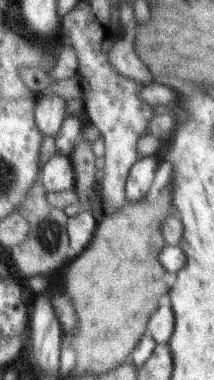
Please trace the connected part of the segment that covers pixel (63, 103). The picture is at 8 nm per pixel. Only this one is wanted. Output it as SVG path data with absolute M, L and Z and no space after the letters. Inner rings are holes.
M60 92L39 97L37 99L36 115L46 137L57 136L68 118L67 100Z

